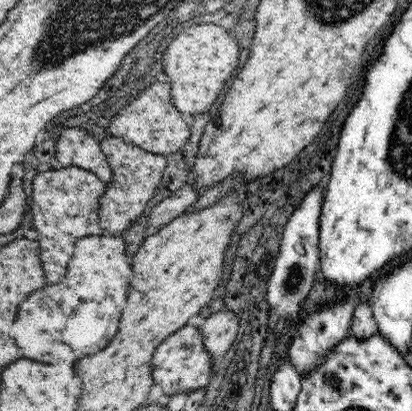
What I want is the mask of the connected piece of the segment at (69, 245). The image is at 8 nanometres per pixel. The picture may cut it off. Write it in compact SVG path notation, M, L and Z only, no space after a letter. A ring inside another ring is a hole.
M65 166L63 169L51 168L38 173L31 185L30 212L33 228L38 233L37 240L40 243L42 258L40 261L44 262L48 280L58 284L66 274L66 266L75 250L76 240L105 234L98 223L98 200L106 190L106 183L98 175L79 166Z

